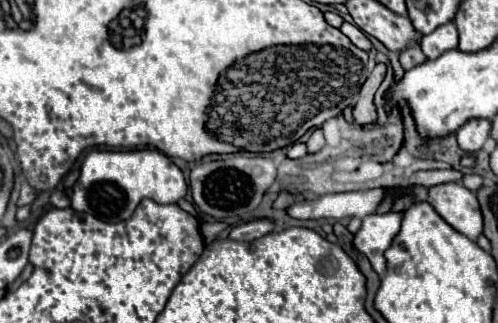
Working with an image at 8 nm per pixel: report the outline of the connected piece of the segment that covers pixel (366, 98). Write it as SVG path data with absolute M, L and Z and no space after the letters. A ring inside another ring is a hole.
M379 63L371 77L367 79L367 83L363 83L361 91L359 91L359 101L355 103L353 107L353 117L355 117L355 123L357 125L371 125L377 121L377 109L375 109L375 103L373 103L373 97L375 97L375 91L379 89L383 77L385 77L385 65Z

